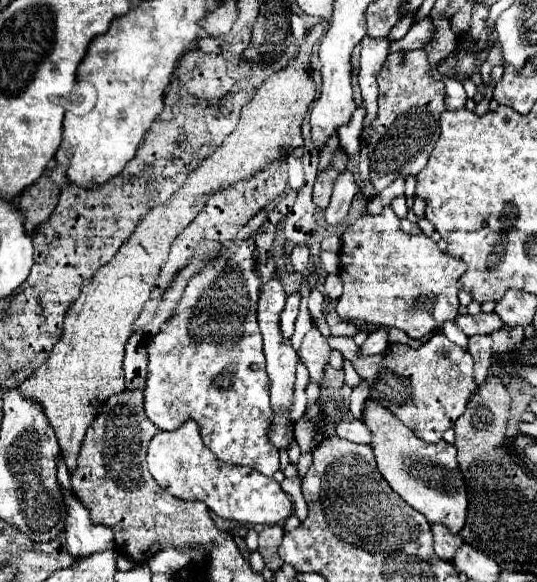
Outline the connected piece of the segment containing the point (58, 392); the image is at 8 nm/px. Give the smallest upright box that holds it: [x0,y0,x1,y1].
[20,24,322,470]

